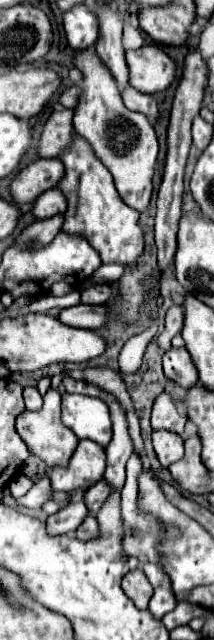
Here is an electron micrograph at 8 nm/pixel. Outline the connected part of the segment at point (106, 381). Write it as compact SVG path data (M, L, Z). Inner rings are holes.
M104 365L104 367L82 367L82 369L74 369L70 375L74 379L82 379L82 381L92 383L92 385L100 387L102 391L114 395L114 399L122 405L122 409L126 413L128 433L130 433L130 439L134 443L134 451L136 451L136 455L140 455L144 467L150 469L150 463L148 463L146 451L144 451L144 441L142 441L142 435L140 435L138 415L136 415L136 409L132 407L132 399L128 395L128 389L126 389L126 383L124 383L120 371Z

